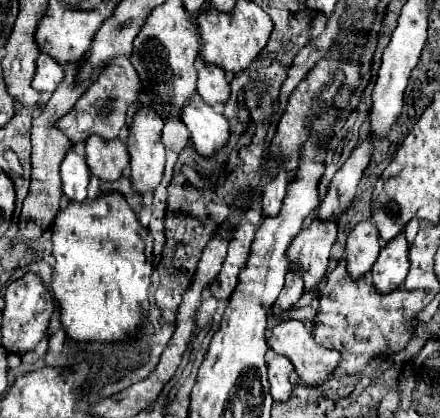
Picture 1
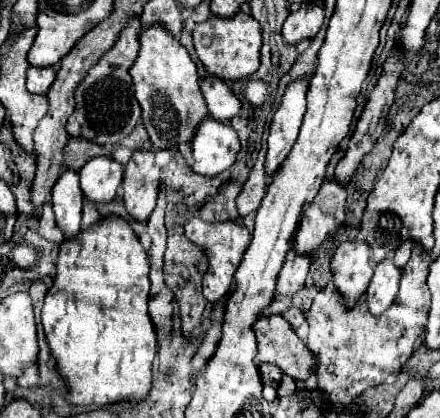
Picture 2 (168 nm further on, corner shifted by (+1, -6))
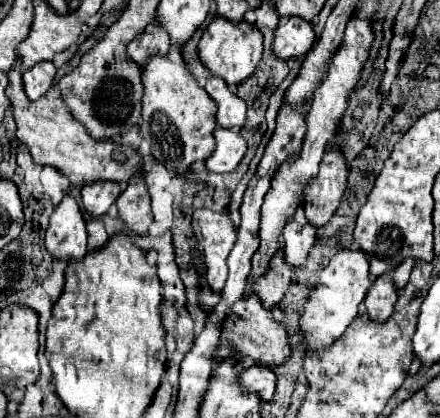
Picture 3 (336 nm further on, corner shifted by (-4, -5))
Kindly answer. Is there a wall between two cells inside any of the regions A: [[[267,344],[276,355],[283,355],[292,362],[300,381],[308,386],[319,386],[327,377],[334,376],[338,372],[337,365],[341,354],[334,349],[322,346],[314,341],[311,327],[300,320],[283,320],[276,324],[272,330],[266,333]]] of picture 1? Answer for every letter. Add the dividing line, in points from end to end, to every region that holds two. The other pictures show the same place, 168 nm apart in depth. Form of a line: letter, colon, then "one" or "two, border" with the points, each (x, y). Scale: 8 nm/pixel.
A: one

